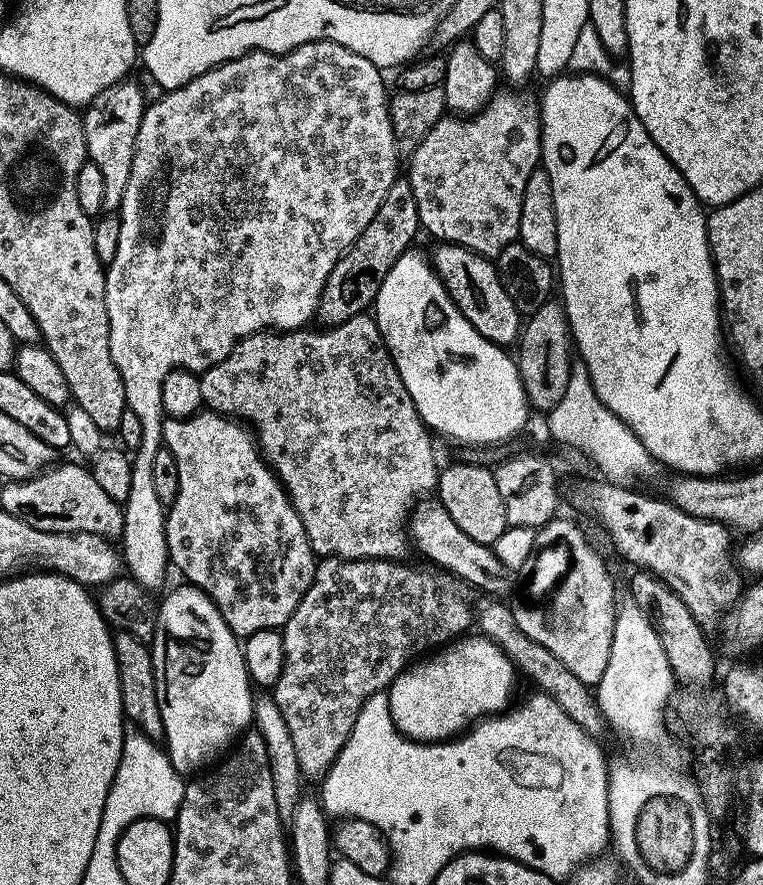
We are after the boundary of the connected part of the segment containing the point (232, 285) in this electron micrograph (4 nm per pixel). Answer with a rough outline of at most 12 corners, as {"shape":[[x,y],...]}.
{"shape":[[250,56],[139,113],[110,362],[305,327],[398,180],[377,69]]}

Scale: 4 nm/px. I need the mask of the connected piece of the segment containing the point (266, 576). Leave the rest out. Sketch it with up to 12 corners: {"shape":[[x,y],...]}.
{"shape":[[177,427],[170,564],[279,629],[314,549],[244,445]]}

